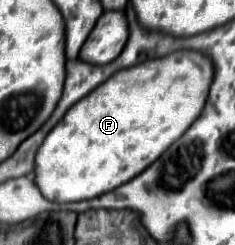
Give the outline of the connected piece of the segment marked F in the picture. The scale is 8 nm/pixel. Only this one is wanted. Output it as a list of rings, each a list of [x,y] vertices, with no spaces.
[[[192,50],[172,52],[164,58],[148,60],[148,64],[136,64],[136,68],[124,68],[124,72],[110,76],[100,88],[76,102],[46,136],[36,154],[34,170],[40,192],[54,202],[80,202],[110,192],[138,176],[200,116],[212,76],[212,60],[204,58],[202,52]]]

